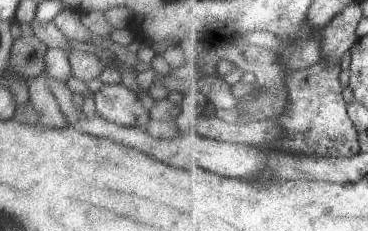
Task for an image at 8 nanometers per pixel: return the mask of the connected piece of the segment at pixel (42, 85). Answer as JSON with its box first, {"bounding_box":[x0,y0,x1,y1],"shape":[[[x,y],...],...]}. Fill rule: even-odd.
{"bounding_box":[26,75,68,128],"shape":[[[36,75],[28,78],[26,84],[29,91],[28,100],[39,113],[38,123],[49,128],[68,126],[44,77]]]}

